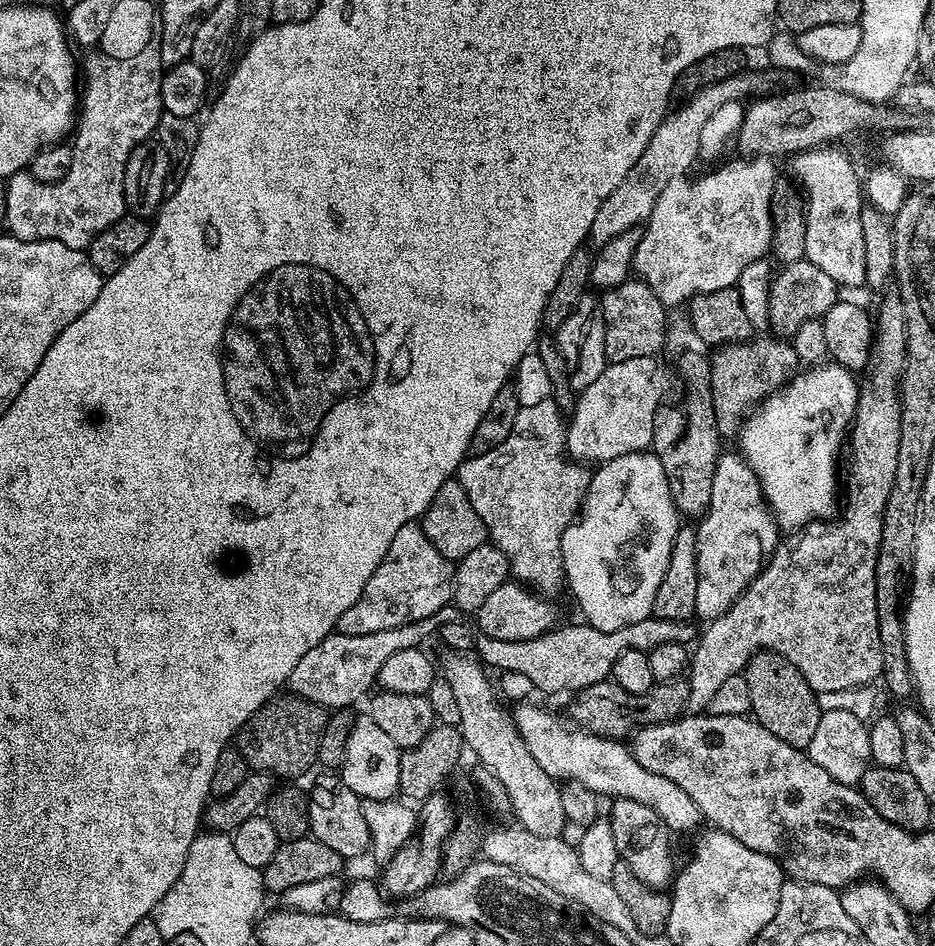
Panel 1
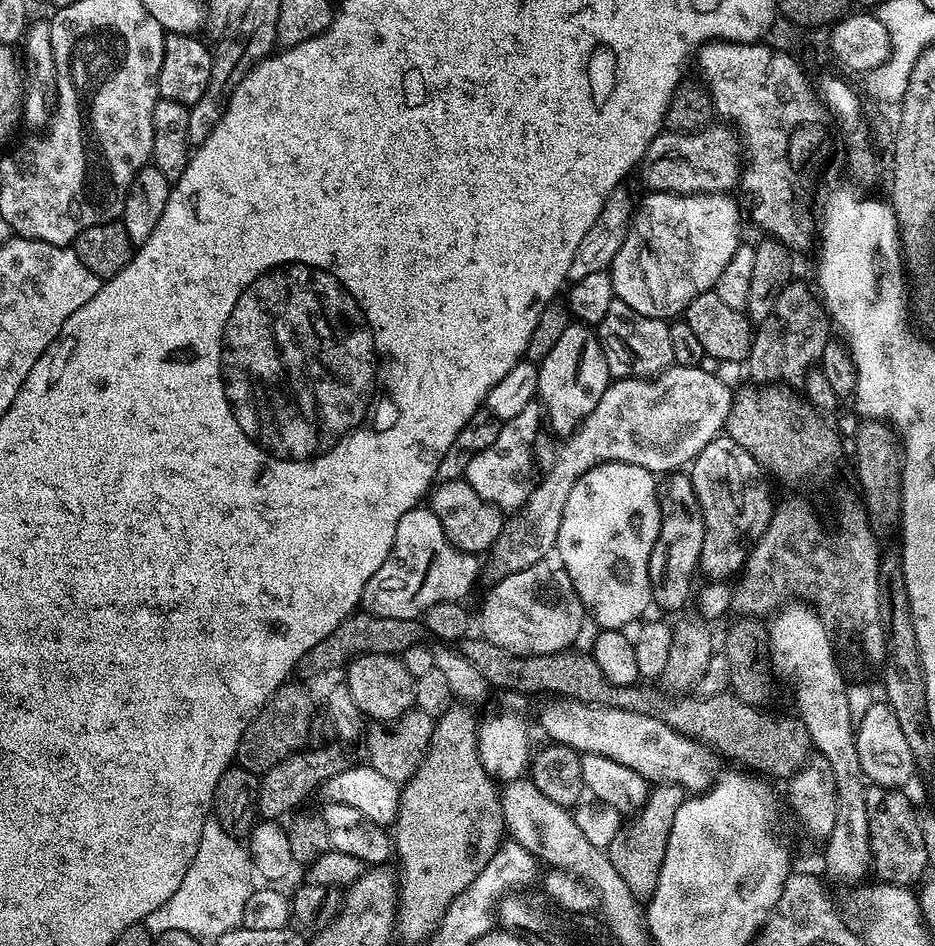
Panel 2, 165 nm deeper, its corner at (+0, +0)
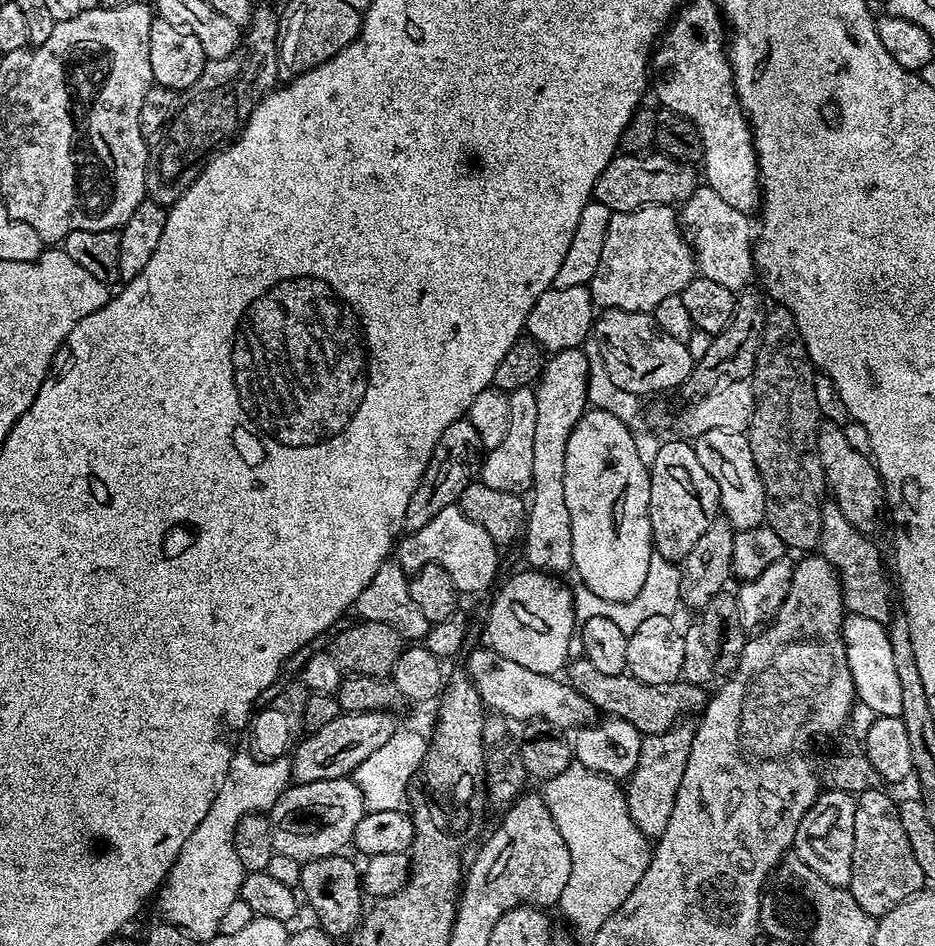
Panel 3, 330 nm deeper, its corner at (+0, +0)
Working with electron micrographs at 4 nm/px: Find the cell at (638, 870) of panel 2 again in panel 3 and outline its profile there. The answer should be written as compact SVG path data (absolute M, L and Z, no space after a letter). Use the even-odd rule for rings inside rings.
M681 722L662 734L641 739L638 766L626 781L626 799L630 818L643 836L658 838L666 830L670 814L674 814L674 798L678 798L678 786L682 786L682 774L686 774L686 762L695 737L696 724Z

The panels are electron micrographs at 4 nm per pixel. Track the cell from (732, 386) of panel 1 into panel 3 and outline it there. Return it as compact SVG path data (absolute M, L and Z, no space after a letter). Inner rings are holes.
M825 502L820 506L820 521L822 530L820 531L820 542L818 545L819 555L825 560L829 560L840 578L840 592L844 595L844 607L849 613L861 615L863 618L872 618L875 622L887 625L894 616L892 611L892 592L894 596L894 584L888 581L888 572L884 569L884 562L880 558L880 552L876 549L876 544L872 541L871 535L858 531L842 514L842 510L834 502Z

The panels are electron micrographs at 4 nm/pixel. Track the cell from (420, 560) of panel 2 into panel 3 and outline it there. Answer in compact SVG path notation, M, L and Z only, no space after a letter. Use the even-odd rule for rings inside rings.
M456 504L446 506L446 510L438 510L422 530L401 535L394 548L394 560L405 573L417 572L427 564L437 564L450 574L457 593L484 592L496 578L496 566L500 562L498 545L482 530L482 526L470 522L462 514Z

